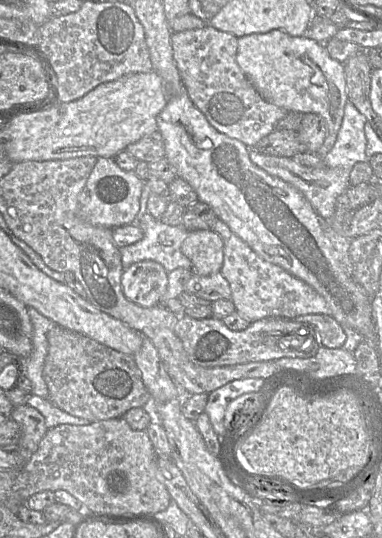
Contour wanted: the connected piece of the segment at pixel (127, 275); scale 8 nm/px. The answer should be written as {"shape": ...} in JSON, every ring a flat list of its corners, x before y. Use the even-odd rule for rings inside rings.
{"shape":[[143,260,124,269,121,287,124,296,142,307,161,303,166,292,168,273,164,267,152,260]]}

